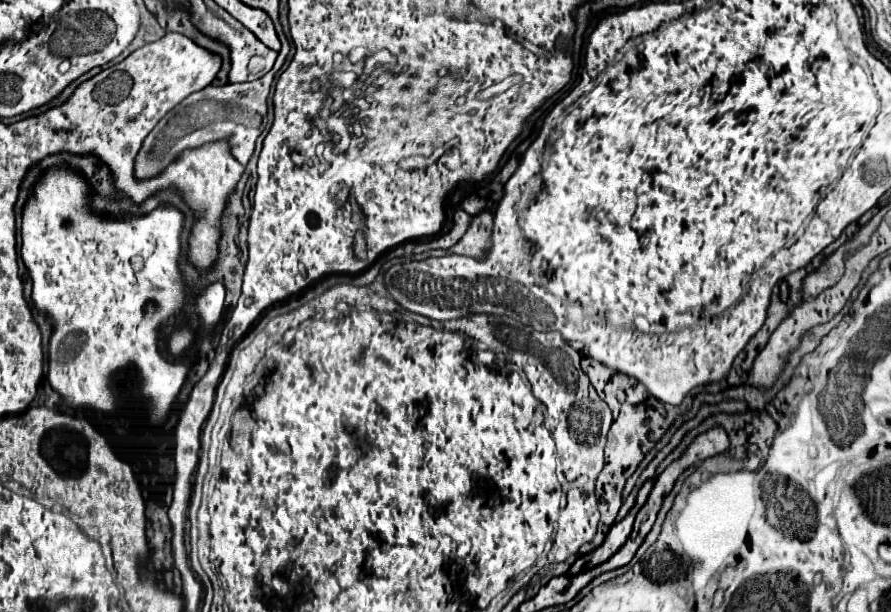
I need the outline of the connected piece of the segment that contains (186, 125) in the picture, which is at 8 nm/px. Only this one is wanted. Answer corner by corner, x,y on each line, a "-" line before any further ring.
281,52
273,70
267,72
259,80
253,80
247,84
207,86
207,88
187,96
187,100
179,102
171,112
167,112
159,120
159,124
143,140
141,150
135,158
133,176
137,180
149,180
149,178
161,174
185,150
201,148
203,144
209,144
215,140
225,140
229,144
233,158
239,164
247,166
247,162
255,150
255,142
267,126
267,96
269,96
269,88
275,78
275,72
281,68
283,60
285,60
285,54

